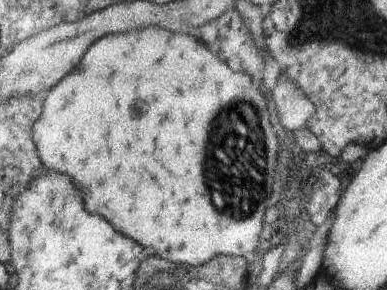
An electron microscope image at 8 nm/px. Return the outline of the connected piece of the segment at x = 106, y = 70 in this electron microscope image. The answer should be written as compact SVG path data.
M162 27L134 29L128 33L115 33L99 39L88 49L80 65L44 96L42 117L34 125L33 131L40 161L46 171L62 171L76 177L78 181L74 183L82 187L82 193L86 195L88 211L106 215L106 219L110 219L118 227L118 231L126 231L126 235L130 235L132 239L138 239L138 243L142 243L144 247L154 247L154 251L166 261L200 266L215 257L236 256L244 258L246 263L252 263L254 253L258 251L257 245L260 241L264 210L273 199L273 195L272 197L268 195L270 195L270 185L276 173L278 141L274 137L275 129L268 122L268 112L262 91L254 87L248 75L234 73L224 63L218 55L210 53L205 44L194 39L190 34L168 31Z

